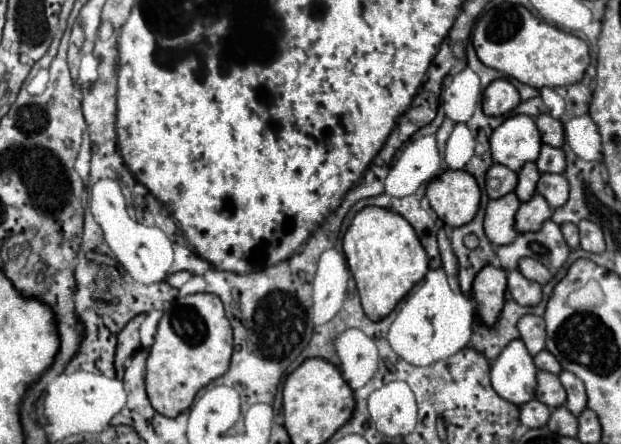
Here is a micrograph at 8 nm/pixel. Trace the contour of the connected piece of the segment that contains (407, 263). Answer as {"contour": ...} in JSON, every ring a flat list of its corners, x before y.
{"contour":[[362,208,344,234,344,256,356,280,362,308,370,320,382,320,420,282,428,270,428,256,414,228,396,212,386,208]]}

